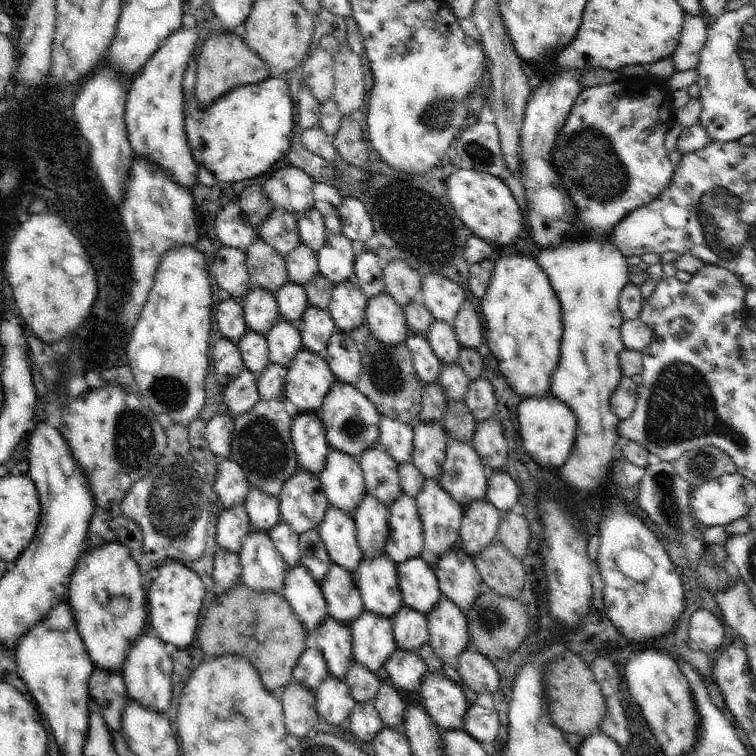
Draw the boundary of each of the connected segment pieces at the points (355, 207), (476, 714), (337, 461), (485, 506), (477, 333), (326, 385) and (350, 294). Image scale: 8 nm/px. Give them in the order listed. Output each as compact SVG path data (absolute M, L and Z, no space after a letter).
M352 196L343 198L342 204L337 209L342 221L342 234L346 238L365 243L375 235L370 213L358 198Z
M476 703L471 704L464 716L464 729L472 738L489 745L497 738L498 728L500 725L496 709L484 708Z
M330 447L319 478L329 506L354 514L366 496L365 478L358 459Z
M480 498L465 507L458 540L464 554L474 558L493 544L500 521L501 513L498 508L486 498Z
M464 298L453 321L456 338L461 346L466 346L466 348L480 349L485 344L485 336L482 336L482 322L478 318L478 309L476 304Z
M302 348L288 366L285 395L296 405L297 414L318 413L336 380L324 356Z
M352 278L333 286L328 310L340 331L350 333L362 326L362 322L365 321L367 300L360 286Z

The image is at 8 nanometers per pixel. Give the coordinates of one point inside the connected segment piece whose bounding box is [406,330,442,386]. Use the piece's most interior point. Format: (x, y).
(427, 364)

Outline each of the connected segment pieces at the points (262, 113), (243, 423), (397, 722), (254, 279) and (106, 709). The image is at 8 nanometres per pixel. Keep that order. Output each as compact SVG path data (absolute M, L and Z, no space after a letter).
M272 76L260 84L238 86L234 90L230 90L228 94L224 94L222 98L218 98L208 108L193 110L188 102L188 97L184 98L185 130L194 160L212 173L218 183L234 184L248 180L248 178L269 175L272 166L284 158L284 154L288 152L288 148L292 144L295 109L288 83L284 79Z
M276 398L259 400L256 406L234 419L229 458L242 467L251 488L260 488L270 496L279 496L284 482L296 474L299 463L290 436L292 420L284 404Z
M382 683L378 690L378 694L374 700L376 710L384 723L384 727L396 728L396 730L404 731L404 712L408 704L404 703L404 696L398 692L398 689L392 684Z
M260 237L248 246L245 253L250 284L253 288L264 288L264 290L275 293L280 286L284 286L288 282L285 257L278 254Z
M94 669L88 688L92 700L102 710L104 722L118 732L122 728L122 714L129 699L122 674Z

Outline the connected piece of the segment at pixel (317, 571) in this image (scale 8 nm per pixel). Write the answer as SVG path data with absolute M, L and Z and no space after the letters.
M318 527L308 530L300 535L300 563L308 568L308 572L316 578L316 582L322 582L330 570L332 560L326 550Z

